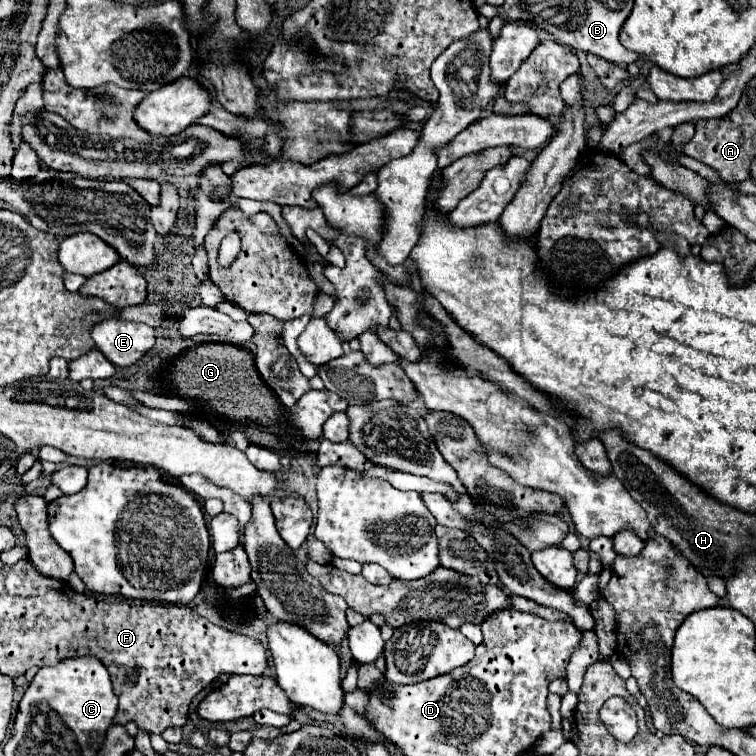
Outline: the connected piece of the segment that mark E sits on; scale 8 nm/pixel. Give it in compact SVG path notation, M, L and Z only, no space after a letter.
M104 320L96 324L90 332L96 348L114 364L114 366L130 366L140 360L156 340L154 328L136 322L122 320Z

